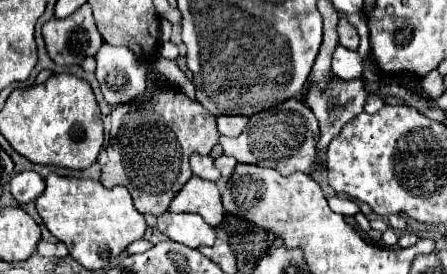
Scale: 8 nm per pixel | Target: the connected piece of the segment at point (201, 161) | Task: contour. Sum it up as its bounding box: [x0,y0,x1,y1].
[191,154,221,182]

